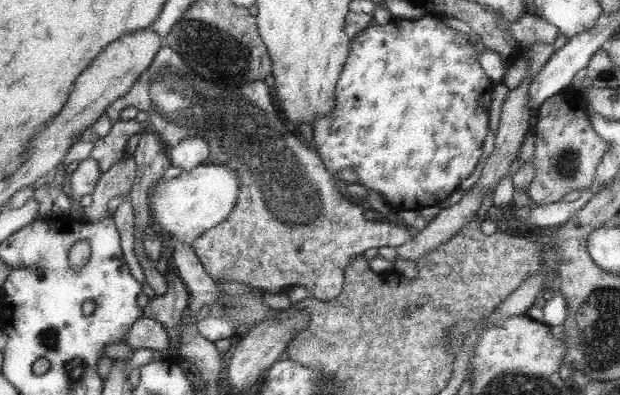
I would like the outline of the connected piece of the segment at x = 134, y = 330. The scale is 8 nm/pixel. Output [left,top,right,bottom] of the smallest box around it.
[122,317,169,352]

